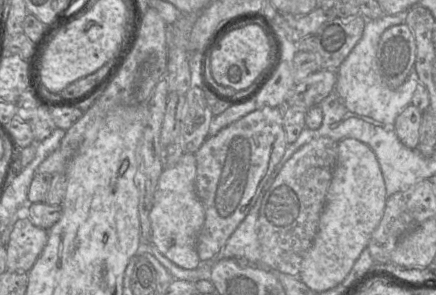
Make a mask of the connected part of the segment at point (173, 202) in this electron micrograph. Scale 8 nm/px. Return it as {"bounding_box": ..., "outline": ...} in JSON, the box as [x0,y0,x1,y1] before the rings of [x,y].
{"bounding_box":[149,153,205,269],"outline":[[[185,153],[174,167],[164,169],[159,177],[149,215],[151,242],[165,257],[184,269],[196,269],[202,263],[196,242],[205,222],[205,211],[196,192],[196,175],[196,157],[190,153]]]}

